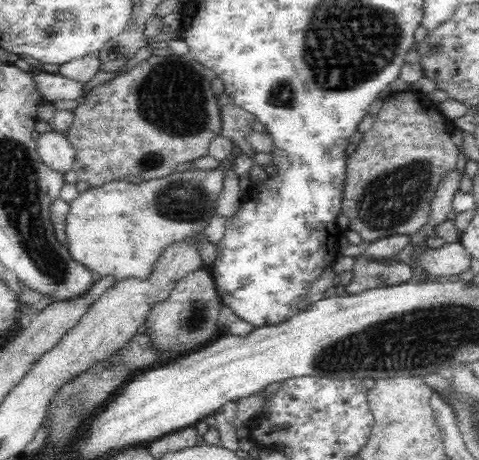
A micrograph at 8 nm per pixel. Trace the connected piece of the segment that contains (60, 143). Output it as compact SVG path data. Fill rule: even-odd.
M55 130L41 133L36 141L36 151L51 170L64 174L73 168L75 149L63 133Z

